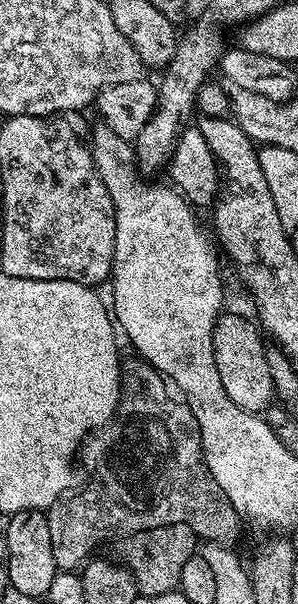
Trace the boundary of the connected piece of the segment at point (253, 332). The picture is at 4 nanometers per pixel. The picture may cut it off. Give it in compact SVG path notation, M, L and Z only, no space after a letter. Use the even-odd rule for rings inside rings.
M220 314L213 328L213 348L217 372L221 375L221 384L225 384L225 392L229 392L229 400L233 400L237 408L263 412L271 401L276 401L277 395L267 359L268 347L263 346L264 335L252 319L251 322L239 314Z

